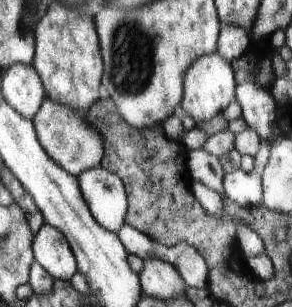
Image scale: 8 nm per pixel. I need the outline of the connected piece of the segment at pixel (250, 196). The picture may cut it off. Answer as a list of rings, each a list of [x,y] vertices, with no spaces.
[[[260,138],[261,145],[254,157],[253,169],[244,172],[235,169],[224,175],[223,196],[229,198],[245,209],[259,209],[264,205],[262,175],[270,156],[270,145],[267,139]]]

